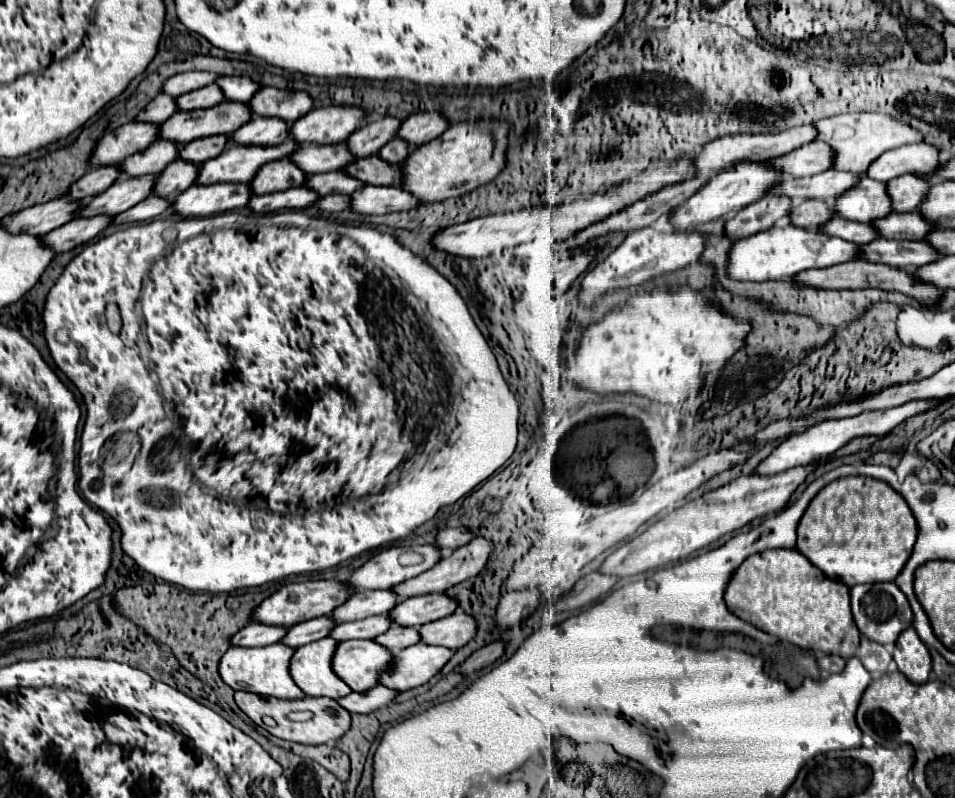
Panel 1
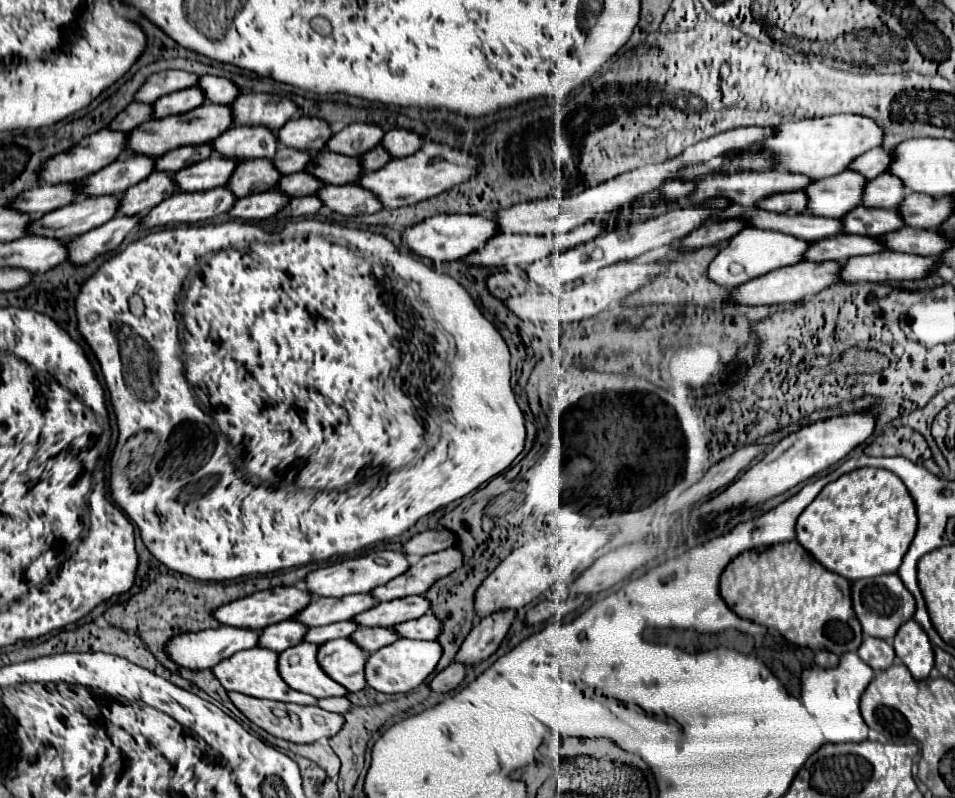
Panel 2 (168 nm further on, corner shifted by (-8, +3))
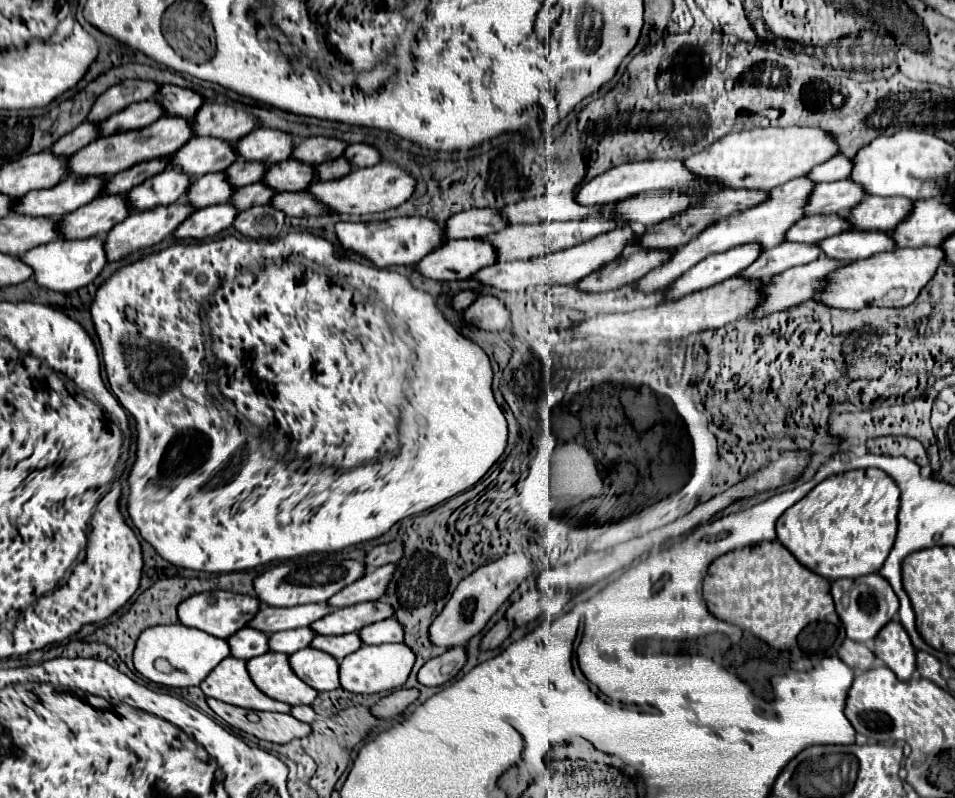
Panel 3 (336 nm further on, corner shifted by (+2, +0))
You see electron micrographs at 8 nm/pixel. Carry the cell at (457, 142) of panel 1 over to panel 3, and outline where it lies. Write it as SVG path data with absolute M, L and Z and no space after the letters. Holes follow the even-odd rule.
M380 162L376 166L354 170L338 180L312 182L306 188L306 192L314 200L328 206L328 210L334 214L372 214L372 212L384 212L384 210L400 206L414 192L414 184L416 184L414 178L402 168L390 162Z

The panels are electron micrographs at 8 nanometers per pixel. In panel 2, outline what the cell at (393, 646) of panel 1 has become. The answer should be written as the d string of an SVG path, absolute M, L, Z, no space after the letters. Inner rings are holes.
M362 627L352 637L352 641L362 645L362 649L366 649L368 655L398 639L400 639L400 635L396 633L396 629L390 629L390 627Z

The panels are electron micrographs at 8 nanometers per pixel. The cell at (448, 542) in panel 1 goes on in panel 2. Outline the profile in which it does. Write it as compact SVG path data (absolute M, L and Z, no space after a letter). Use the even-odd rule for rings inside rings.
M438 527L434 531L424 531L424 533L418 533L414 535L406 545L404 545L404 551L410 559L420 559L424 555L430 555L430 553L438 553L438 551L444 551L448 547L454 547L458 543L458 537L456 533L452 533L450 529L446 527Z

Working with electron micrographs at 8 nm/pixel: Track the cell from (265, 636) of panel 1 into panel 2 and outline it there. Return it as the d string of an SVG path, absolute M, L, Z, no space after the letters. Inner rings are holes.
M218 627L202 633L174 637L168 649L174 661L188 669L214 667L218 661L242 649L252 649L260 641L260 631L240 627Z

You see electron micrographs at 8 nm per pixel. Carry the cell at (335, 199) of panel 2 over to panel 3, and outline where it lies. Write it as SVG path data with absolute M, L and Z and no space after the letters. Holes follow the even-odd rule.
M280 192L280 194L274 194L268 204L272 208L284 212L286 216L330 214L328 208L320 208L320 204L316 204L316 200L312 202L312 198L306 192Z

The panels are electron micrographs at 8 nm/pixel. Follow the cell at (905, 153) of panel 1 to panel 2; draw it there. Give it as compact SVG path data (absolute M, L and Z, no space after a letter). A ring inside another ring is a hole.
M878 147L878 149L870 149L870 153L864 153L862 157L858 157L858 161L854 161L854 165L850 169L862 173L868 179L874 179L874 177L886 173L890 169L892 161L894 161L892 153Z

